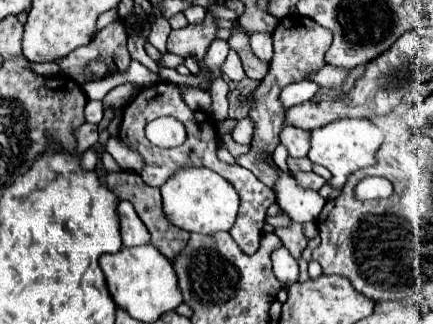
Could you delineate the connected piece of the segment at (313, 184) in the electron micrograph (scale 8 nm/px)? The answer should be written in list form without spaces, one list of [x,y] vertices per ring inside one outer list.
[[[308,171],[308,173],[296,173],[294,177],[296,177],[296,181],[298,181],[300,187],[304,187],[304,189],[314,189],[314,191],[318,191],[318,189],[326,183],[322,177],[318,177],[318,175],[312,173],[312,171]]]

